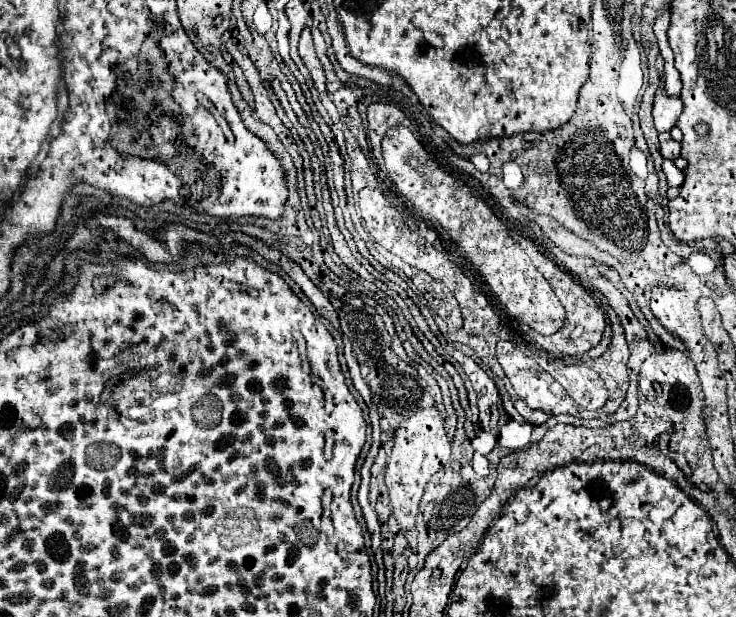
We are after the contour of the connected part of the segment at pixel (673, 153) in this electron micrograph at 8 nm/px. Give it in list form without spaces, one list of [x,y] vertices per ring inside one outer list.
[[[662,132],[658,138],[660,138],[662,156],[670,158],[670,160],[676,160],[680,156],[680,144],[676,140],[672,140],[672,136],[668,132]]]

